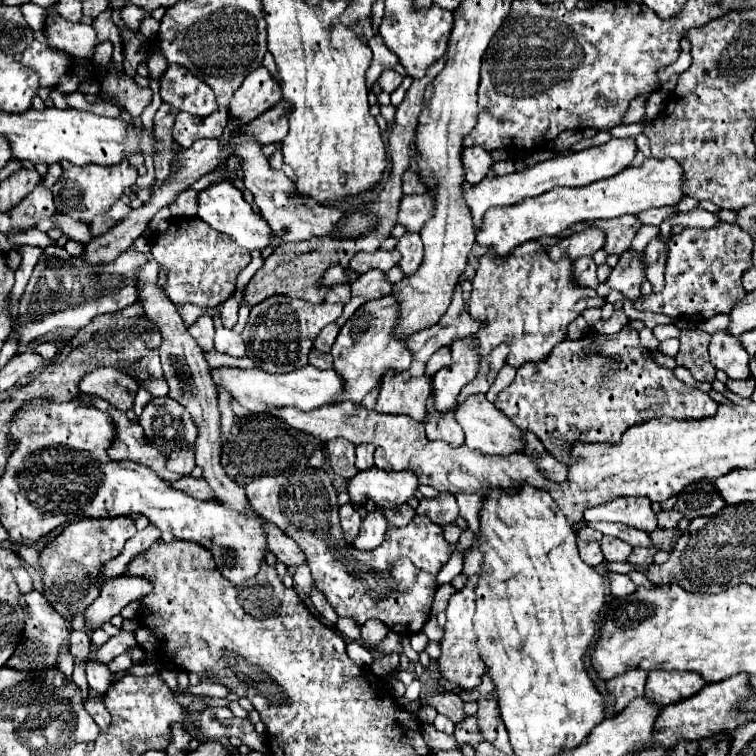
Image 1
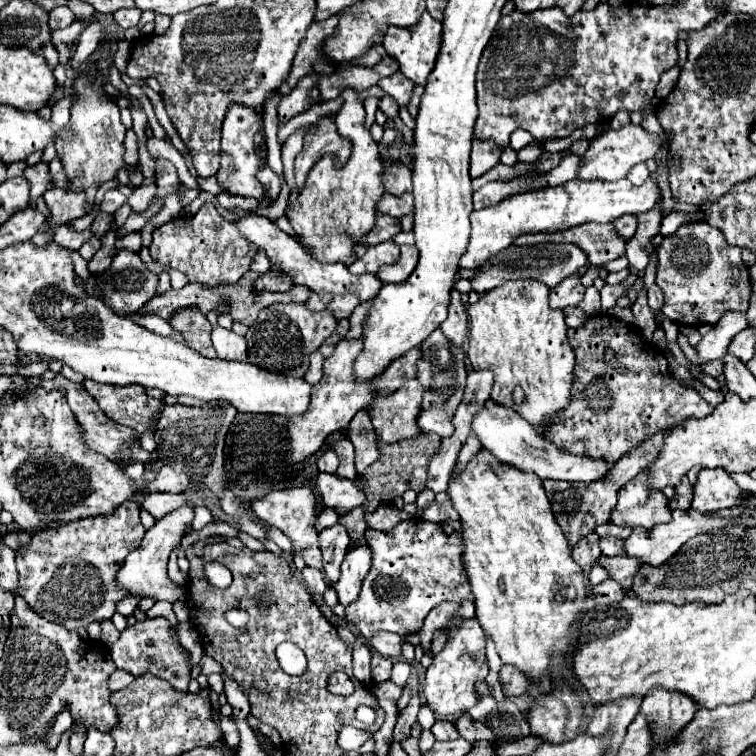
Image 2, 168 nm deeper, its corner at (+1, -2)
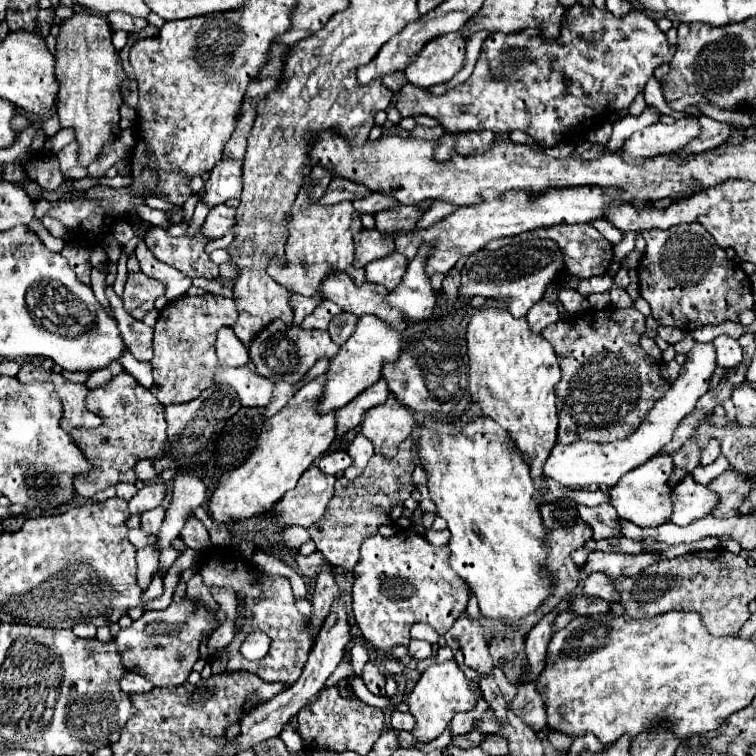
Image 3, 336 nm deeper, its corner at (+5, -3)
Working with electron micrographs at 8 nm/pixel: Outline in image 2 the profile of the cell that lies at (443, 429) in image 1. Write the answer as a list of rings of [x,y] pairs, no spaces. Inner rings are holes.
[[[435,330],[421,346],[421,360],[417,362],[417,378],[421,380],[425,394],[423,394],[423,404],[421,404],[421,414],[417,418],[417,424],[421,432],[425,434],[437,434],[441,438],[447,438],[455,432],[451,420],[455,414],[455,408],[461,402],[463,388],[465,388],[465,354],[457,346],[453,346],[441,330]]]

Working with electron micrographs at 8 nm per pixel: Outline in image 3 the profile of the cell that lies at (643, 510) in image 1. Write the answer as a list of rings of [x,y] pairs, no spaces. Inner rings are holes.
[[[659,453],[657,457],[645,461],[641,467],[635,467],[613,487],[611,493],[611,505],[617,509],[619,517],[625,521],[631,521],[639,527],[659,527],[661,523],[669,521],[673,511],[673,489],[671,489],[671,475],[673,475],[673,459],[667,453]]]

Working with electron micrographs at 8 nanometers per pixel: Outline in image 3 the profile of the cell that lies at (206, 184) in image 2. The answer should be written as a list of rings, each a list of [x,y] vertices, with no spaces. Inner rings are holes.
[[[221,205],[213,207],[205,219],[203,233],[209,235],[209,239],[223,237],[231,227],[235,225],[235,209],[221,209]]]

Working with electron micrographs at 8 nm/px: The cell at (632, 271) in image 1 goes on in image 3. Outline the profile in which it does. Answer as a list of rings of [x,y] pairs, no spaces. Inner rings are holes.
[[[701,115],[699,121],[703,127],[701,135],[695,137],[689,145],[685,145],[681,149],[681,153],[701,153],[701,151],[719,147],[721,143],[725,143],[729,139],[729,135],[733,135],[733,131],[743,131],[741,127],[737,127],[733,123],[721,123],[721,121],[705,117],[705,115]]]

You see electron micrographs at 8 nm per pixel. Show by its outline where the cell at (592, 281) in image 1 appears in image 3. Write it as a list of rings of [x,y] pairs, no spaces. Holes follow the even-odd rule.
[[[549,285],[545,291],[545,297],[537,305],[533,305],[527,313],[529,329],[543,331],[547,325],[559,321],[559,311],[553,303],[553,301],[557,301],[557,295],[559,295],[559,285]]]

